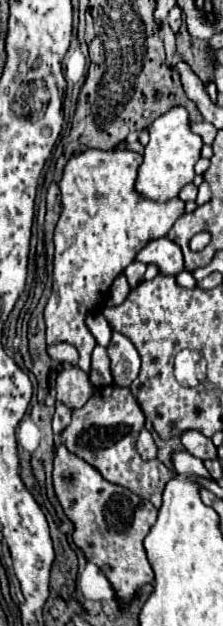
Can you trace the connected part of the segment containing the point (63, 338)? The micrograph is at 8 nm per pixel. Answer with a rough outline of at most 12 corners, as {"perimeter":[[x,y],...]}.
{"perimeter":[[142,156],[68,160],[54,232],[48,346],[78,348],[118,274],[184,214],[136,188]]}

